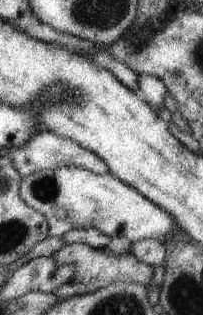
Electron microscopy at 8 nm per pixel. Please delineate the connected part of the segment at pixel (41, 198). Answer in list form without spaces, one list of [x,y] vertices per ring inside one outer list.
[[[62,166],[51,170],[40,170],[24,176],[19,183],[21,200],[36,211],[39,211],[47,219],[47,228],[50,236],[61,237],[69,229],[92,229],[98,230],[110,240],[115,237],[127,239],[129,242],[146,238],[157,239],[161,244],[167,238],[174,235],[183,237],[178,233],[175,219],[155,203],[140,195],[132,186],[122,183],[110,172],[104,175],[95,174],[76,166]]]

